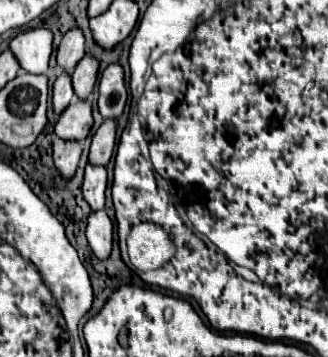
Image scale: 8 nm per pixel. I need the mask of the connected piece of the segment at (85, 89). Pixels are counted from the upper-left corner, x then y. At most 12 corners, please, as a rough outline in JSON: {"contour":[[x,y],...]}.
{"contour":[[84,56],[72,72],[78,98],[92,94],[100,62]]}

